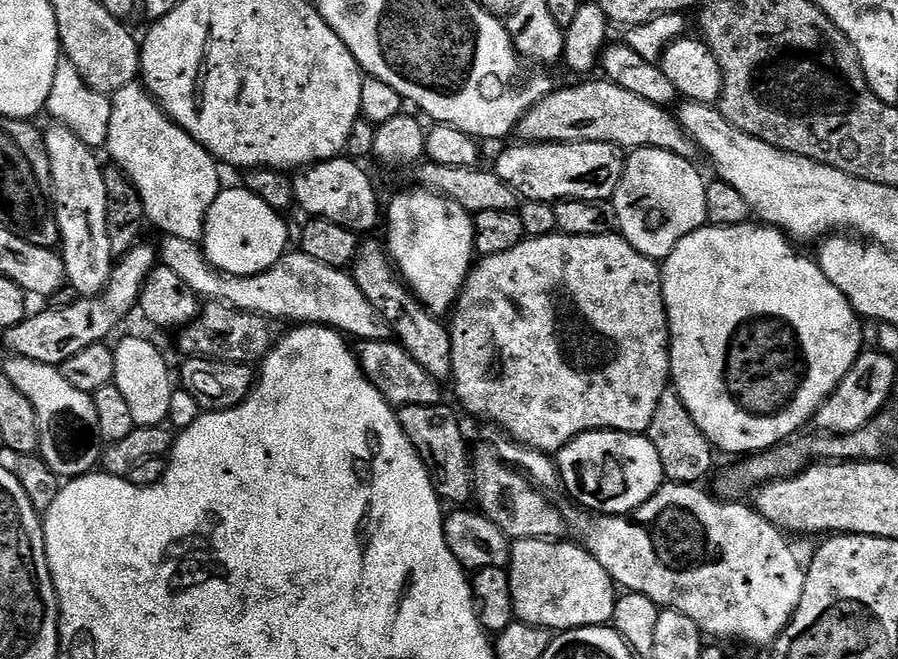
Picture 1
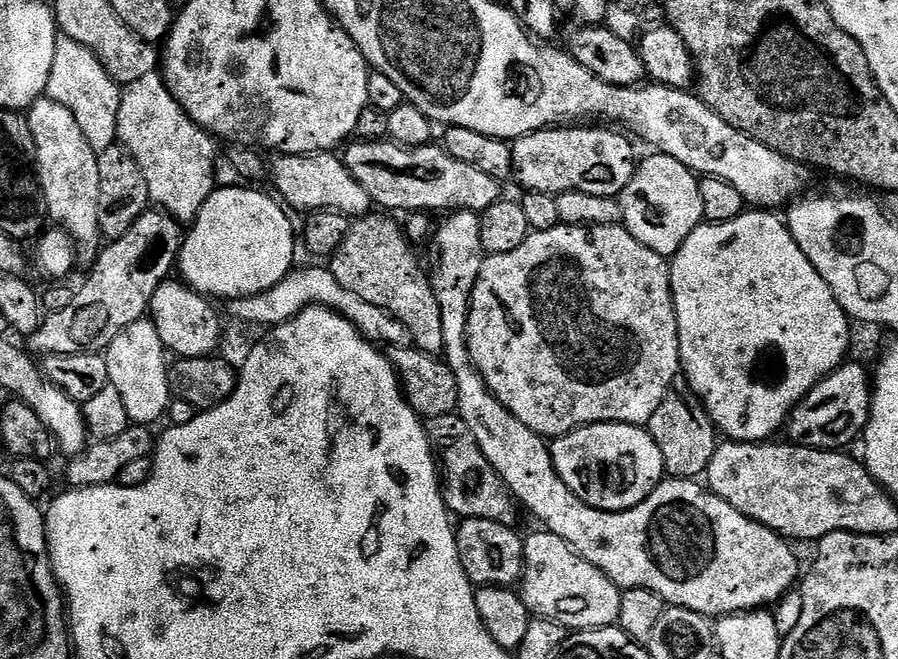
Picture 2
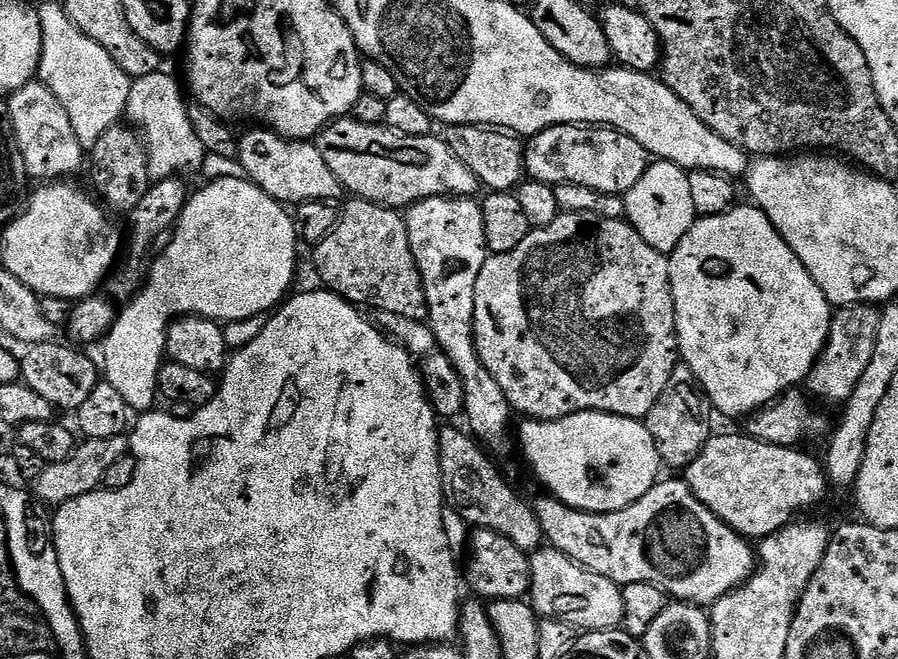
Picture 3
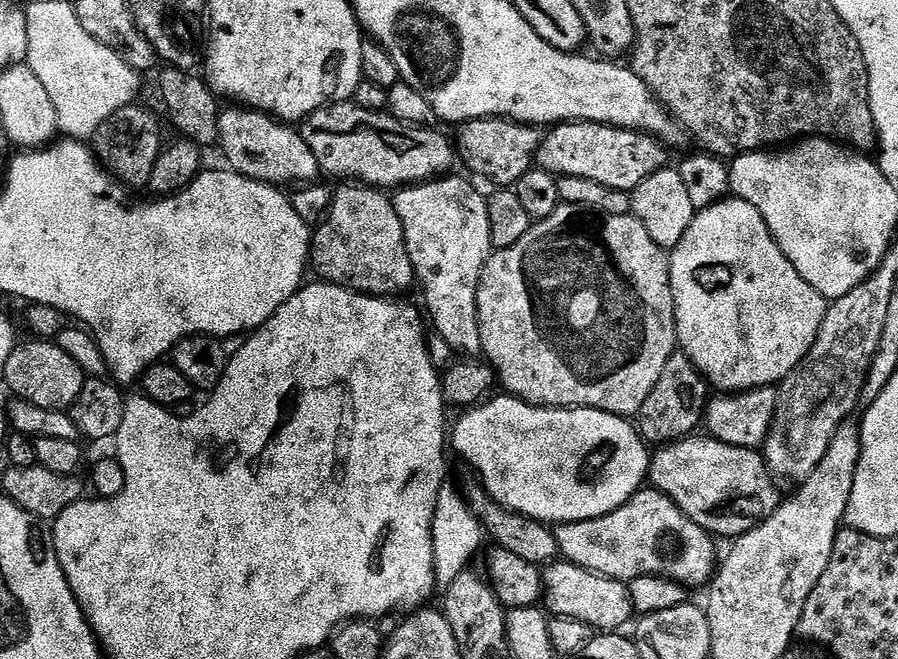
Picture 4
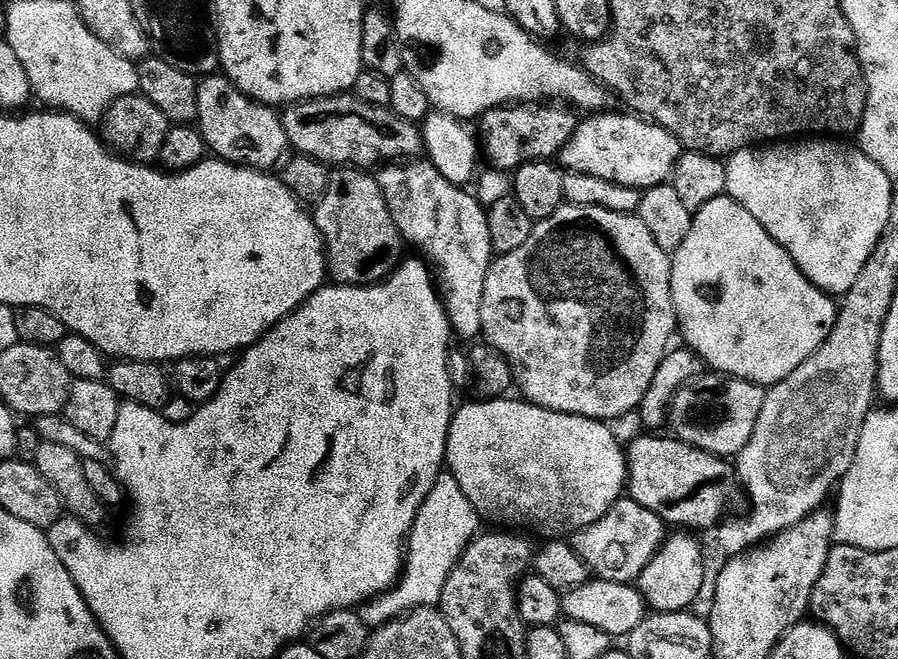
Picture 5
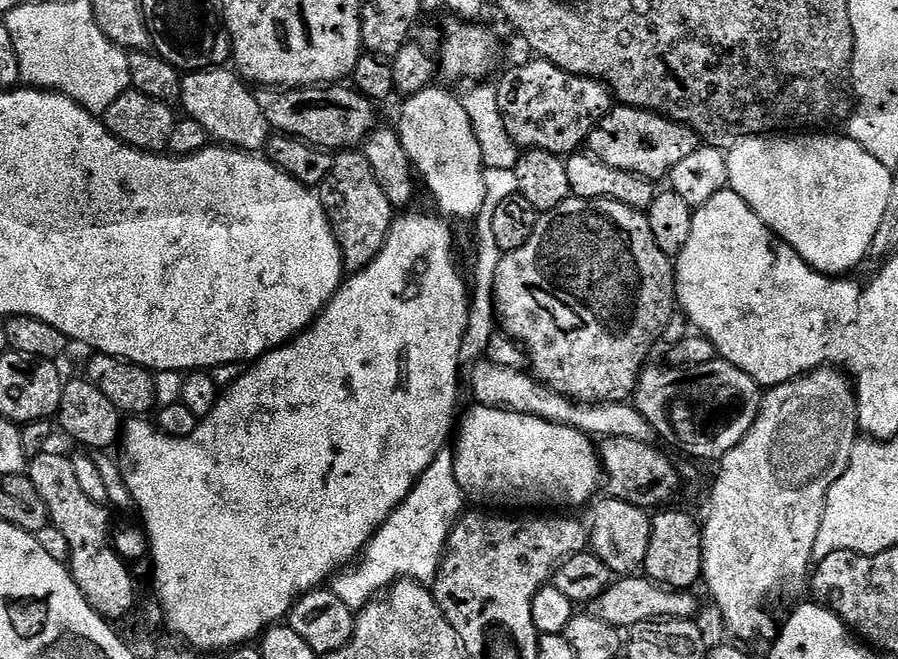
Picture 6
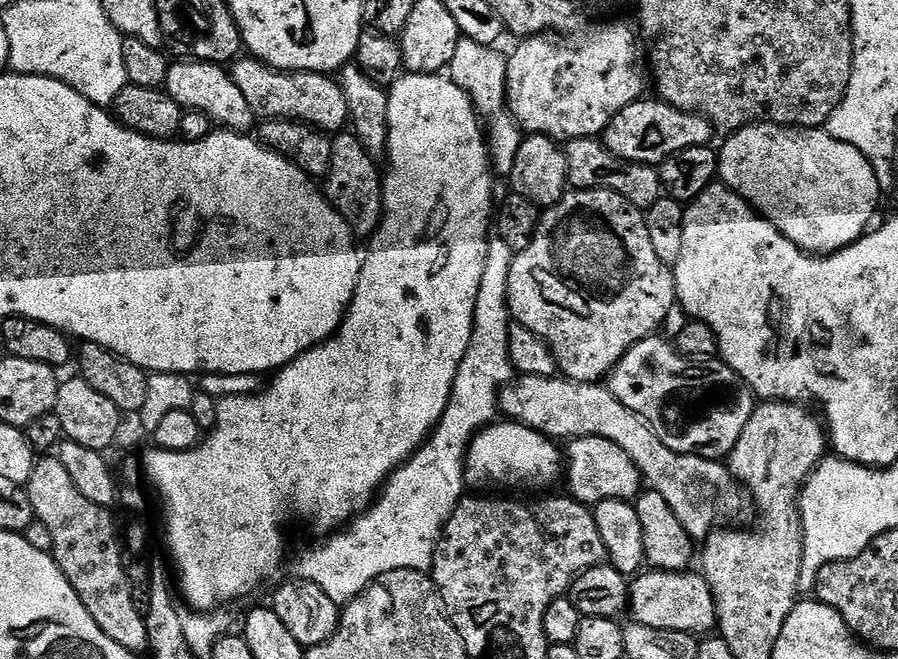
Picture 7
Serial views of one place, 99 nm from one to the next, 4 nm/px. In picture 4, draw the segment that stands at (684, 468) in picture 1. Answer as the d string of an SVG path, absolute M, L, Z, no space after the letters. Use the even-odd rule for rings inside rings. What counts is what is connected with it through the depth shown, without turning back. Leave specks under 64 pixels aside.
M677 350L672 353L670 362L666 362L666 370L662 370L662 378L654 390L650 390L650 398L642 402L642 410L638 414L638 431L640 437L649 445L663 446L675 440L684 440L701 427L706 416L710 399L710 388L701 376L692 359Z

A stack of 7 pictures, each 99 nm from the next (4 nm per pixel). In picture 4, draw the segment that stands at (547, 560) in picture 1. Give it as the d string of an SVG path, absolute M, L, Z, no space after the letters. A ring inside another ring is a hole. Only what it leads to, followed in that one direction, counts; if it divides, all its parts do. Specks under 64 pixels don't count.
M557 562L543 569L544 591L542 604L552 616L578 618L597 630L620 630L634 616L629 585L580 568L577 564Z

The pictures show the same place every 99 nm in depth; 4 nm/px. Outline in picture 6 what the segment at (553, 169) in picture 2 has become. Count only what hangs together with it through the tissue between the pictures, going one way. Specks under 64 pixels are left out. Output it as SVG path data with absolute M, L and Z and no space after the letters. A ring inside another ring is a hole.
M627 106L613 107L588 135L586 141L587 151L606 162L606 166L630 170L653 182L663 181L668 173L674 170L674 166L682 162L682 158L694 154L694 150L701 147L700 135L684 124L674 122L667 116L660 116L656 112Z

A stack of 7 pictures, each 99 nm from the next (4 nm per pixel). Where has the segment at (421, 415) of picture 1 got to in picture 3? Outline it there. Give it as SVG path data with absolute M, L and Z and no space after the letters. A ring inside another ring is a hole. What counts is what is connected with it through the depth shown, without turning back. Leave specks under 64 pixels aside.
M463 427L460 428L439 429L440 473L444 479L447 507L458 513L465 524L473 529L496 531L527 554L539 552L545 543L545 538L542 526L536 517L535 507L529 501L527 504L504 481L502 473L496 472L492 476L492 464L487 456L489 453Z

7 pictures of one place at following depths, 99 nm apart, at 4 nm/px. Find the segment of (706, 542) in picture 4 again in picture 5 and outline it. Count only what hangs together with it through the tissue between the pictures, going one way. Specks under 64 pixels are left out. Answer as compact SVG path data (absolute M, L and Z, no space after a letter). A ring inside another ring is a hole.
M621 498L598 522L571 533L570 543L599 579L632 584L659 551L665 537L666 525L658 513L638 506L631 498Z

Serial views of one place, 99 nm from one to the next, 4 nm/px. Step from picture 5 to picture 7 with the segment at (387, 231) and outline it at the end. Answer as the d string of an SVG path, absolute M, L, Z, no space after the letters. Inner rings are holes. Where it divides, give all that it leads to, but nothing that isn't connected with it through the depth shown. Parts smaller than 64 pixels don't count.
M351 130L341 131L331 137L332 165L326 177L322 191L328 197L328 203L340 213L353 233L360 238L371 237L380 226L384 214L384 194L382 191L382 172L376 169L377 161L362 146L356 133Z

